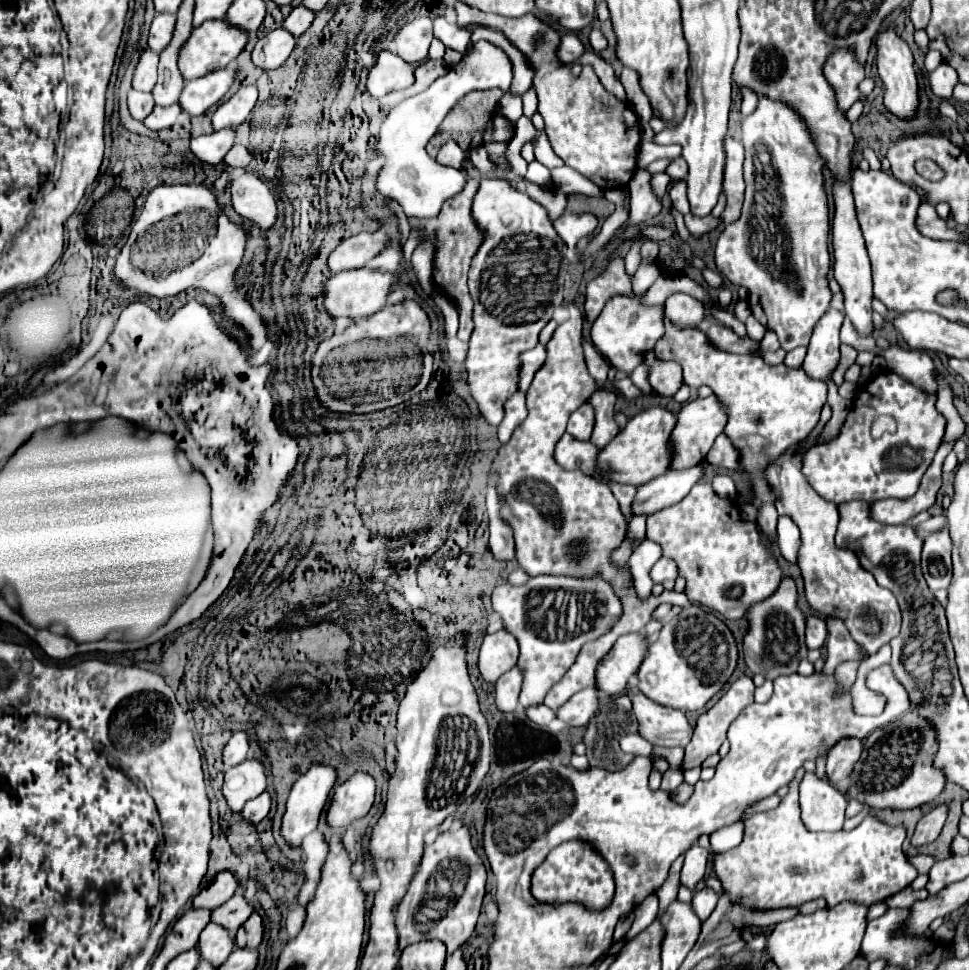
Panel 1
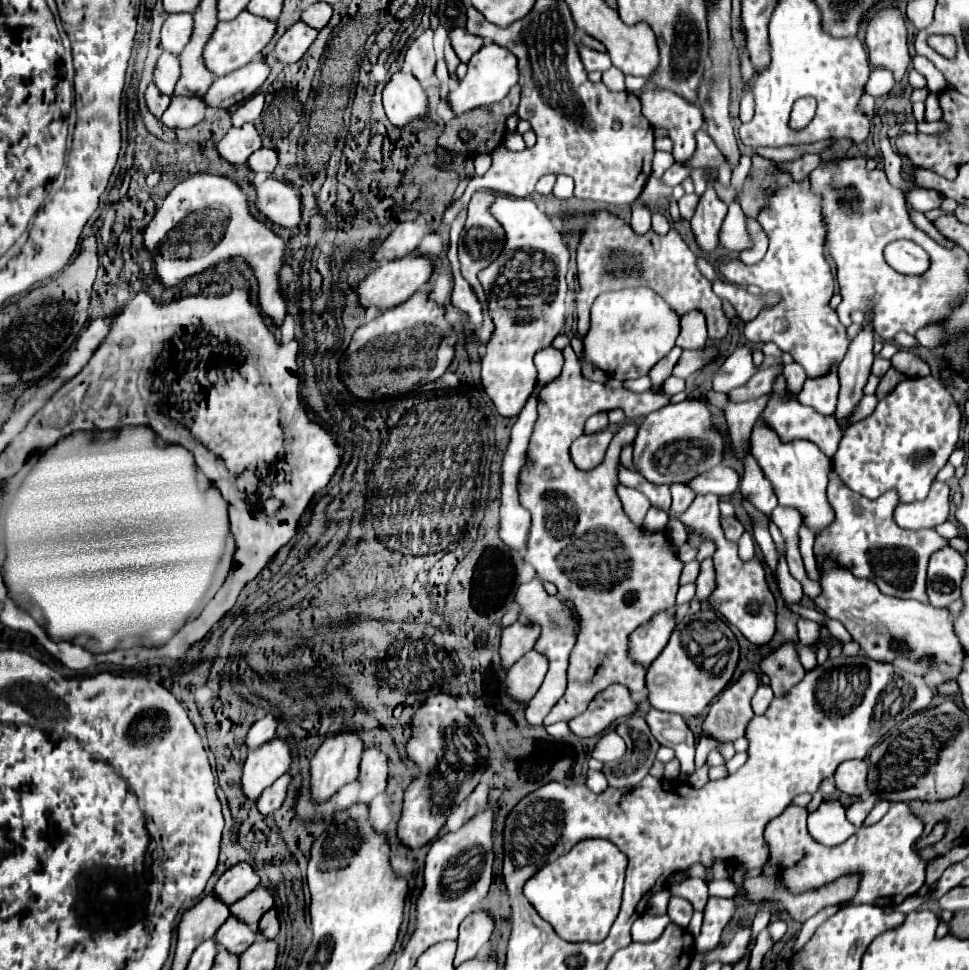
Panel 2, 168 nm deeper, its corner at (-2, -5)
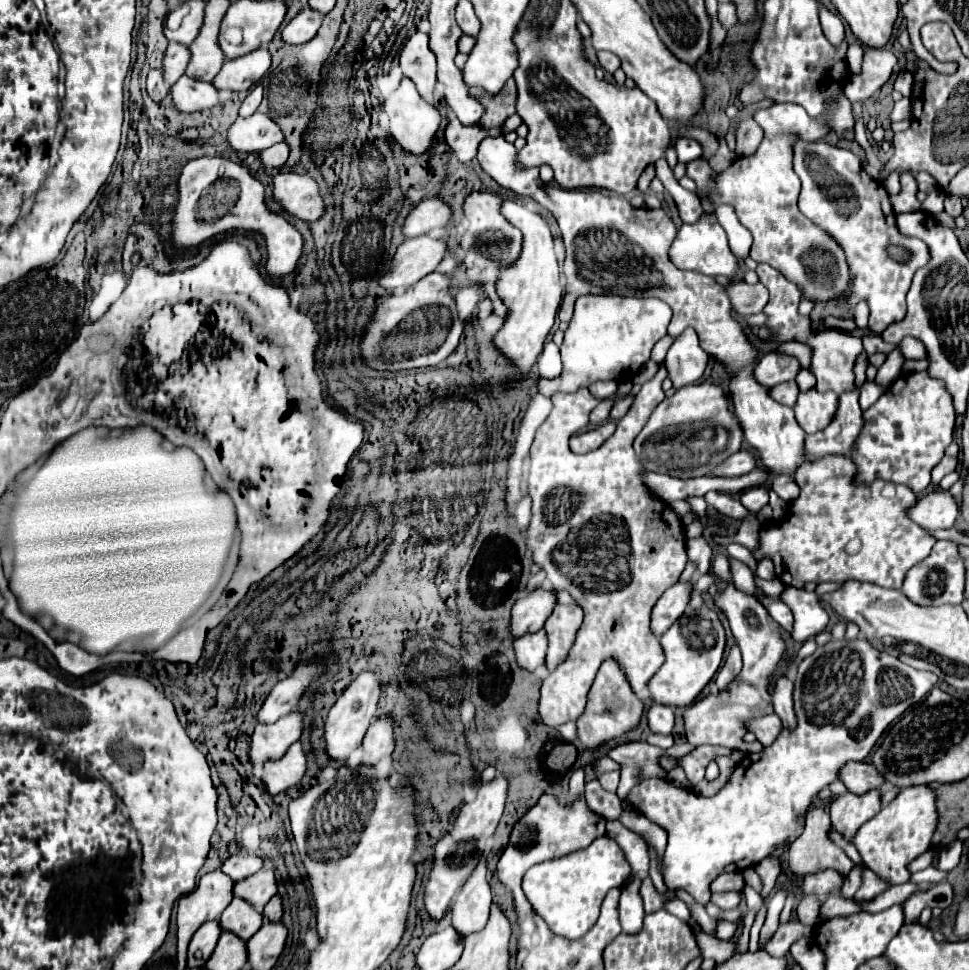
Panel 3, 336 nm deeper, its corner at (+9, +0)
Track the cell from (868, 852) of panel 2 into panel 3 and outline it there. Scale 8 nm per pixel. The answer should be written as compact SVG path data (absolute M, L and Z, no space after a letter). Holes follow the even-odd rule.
M909 786L889 802L873 820L865 822L855 834L857 846L865 866L885 878L889 884L905 884L909 880L907 864L931 848L931 838L937 828L937 798L931 786Z

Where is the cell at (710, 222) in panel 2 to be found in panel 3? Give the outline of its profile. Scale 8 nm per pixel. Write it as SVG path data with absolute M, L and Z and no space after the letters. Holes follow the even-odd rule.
M703 214L699 222L695 224L683 224L669 248L669 260L679 268L679 270L693 270L701 272L705 276L725 276L725 278L735 278L739 274L739 264L737 258L733 256L727 234L717 222L715 216Z

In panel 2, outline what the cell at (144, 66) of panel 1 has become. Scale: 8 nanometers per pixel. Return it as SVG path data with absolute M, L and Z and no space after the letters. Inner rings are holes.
M162 53L156 67L154 67L154 77L152 83L156 87L160 87L160 93L164 95L172 95L174 85L180 77L180 65L178 65L178 57L172 53Z

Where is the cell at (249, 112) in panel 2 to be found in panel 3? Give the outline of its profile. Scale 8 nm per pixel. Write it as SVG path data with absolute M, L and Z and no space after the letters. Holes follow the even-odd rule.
M257 84L257 88L243 100L241 110L239 110L239 116L251 116L259 108L261 100L263 100L263 86Z

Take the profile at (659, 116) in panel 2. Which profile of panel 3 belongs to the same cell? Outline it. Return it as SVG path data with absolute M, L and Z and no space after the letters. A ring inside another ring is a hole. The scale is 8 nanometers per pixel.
M679 138L674 145L679 162L693 162L703 156L703 146L693 138Z

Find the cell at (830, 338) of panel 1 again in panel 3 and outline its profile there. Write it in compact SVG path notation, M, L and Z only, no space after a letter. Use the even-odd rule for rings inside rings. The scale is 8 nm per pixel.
M801 392L795 410L795 418L799 426L807 432L821 432L821 428L827 428L837 412L837 394L835 392Z

